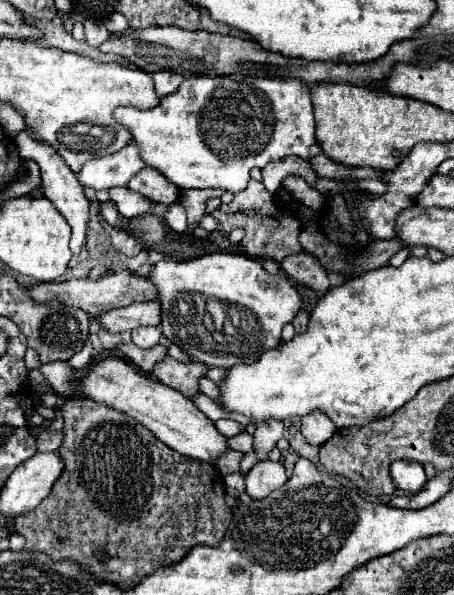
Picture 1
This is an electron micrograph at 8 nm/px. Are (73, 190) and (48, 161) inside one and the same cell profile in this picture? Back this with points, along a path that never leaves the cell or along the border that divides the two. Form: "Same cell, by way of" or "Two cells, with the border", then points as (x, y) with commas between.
Same cell, by way of (69, 190)

